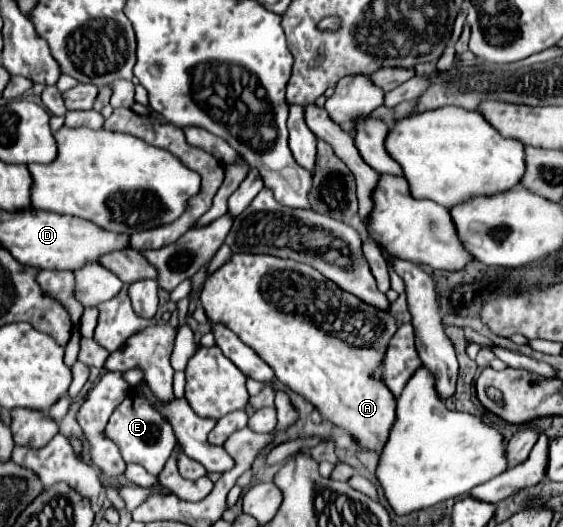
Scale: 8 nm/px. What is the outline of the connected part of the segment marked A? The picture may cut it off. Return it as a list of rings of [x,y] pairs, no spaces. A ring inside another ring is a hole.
[[[235,253],[221,269],[205,279],[201,305],[205,307],[211,323],[221,321],[239,335],[245,345],[255,349],[257,355],[273,367],[277,381],[309,401],[323,419],[347,431],[359,449],[375,453],[383,451],[397,419],[397,403],[383,379],[375,377],[375,371],[383,365],[389,341],[397,331],[397,319],[391,311],[363,303],[359,297],[343,291],[305,263],[249,253]]]

